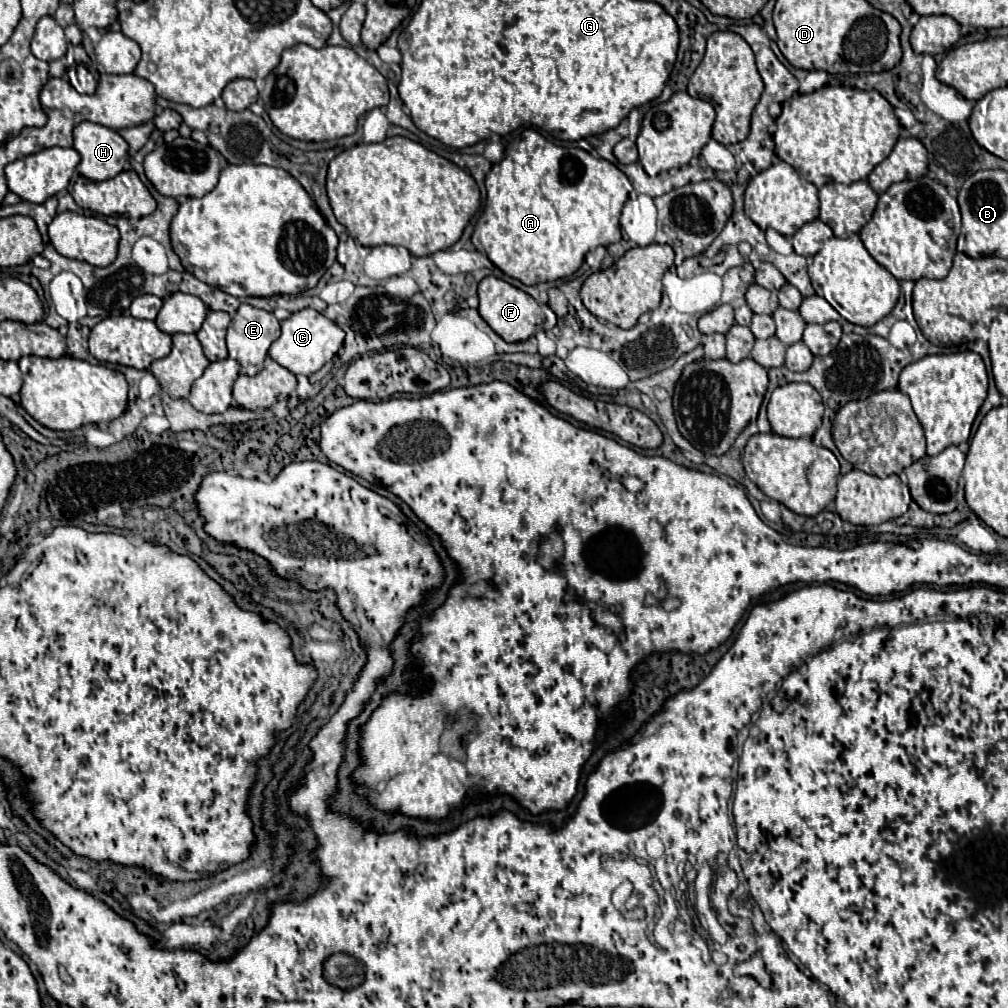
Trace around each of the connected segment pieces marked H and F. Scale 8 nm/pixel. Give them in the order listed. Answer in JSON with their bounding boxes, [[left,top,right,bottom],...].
[[74,122,128,180],[478,276,557,342]]

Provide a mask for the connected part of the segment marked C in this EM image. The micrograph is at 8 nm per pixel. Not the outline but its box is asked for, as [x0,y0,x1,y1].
[268,308,344,376]

